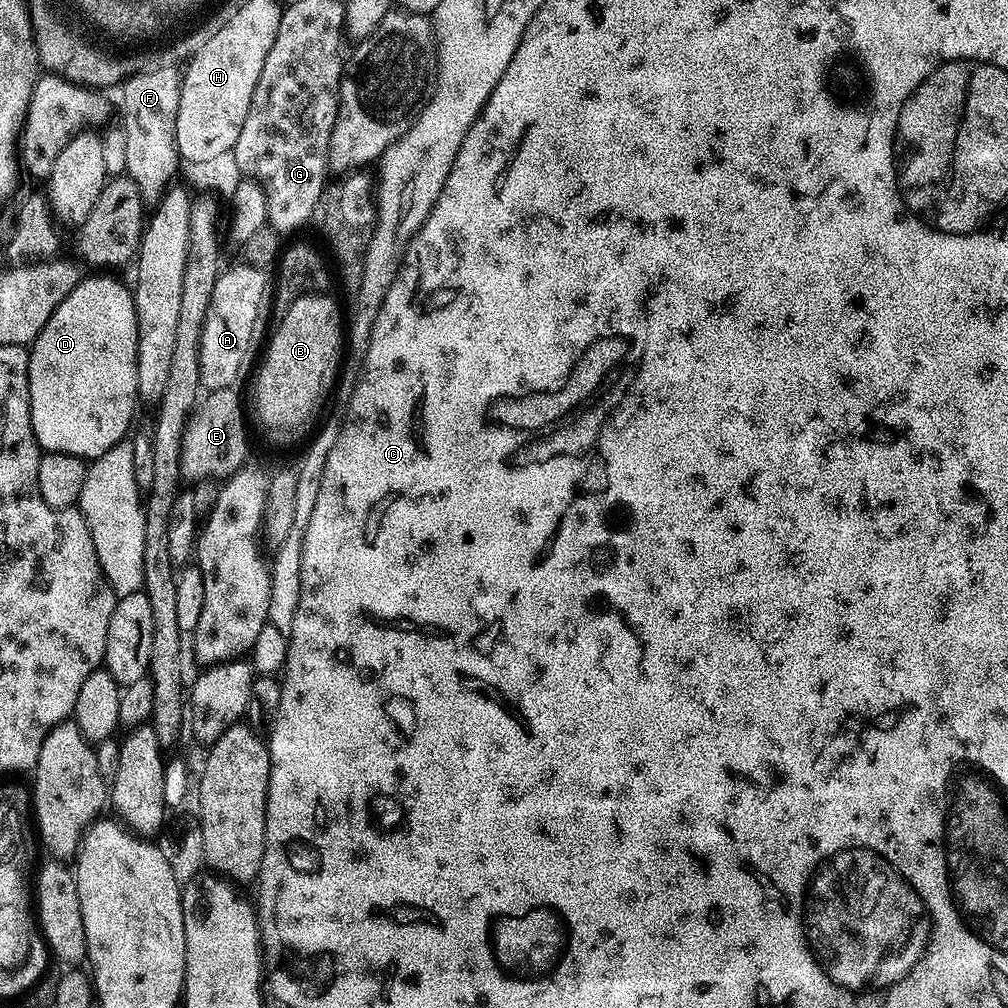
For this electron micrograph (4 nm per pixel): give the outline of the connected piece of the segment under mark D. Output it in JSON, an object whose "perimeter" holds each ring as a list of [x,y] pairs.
{"perimeter":[[[112,274],[92,275],[96,276],[90,277],[89,280],[88,277],[81,279],[76,289],[56,307],[54,314],[46,322],[46,326],[32,341],[28,352],[28,405],[32,419],[32,433],[36,436],[36,443],[45,453],[60,452],[63,456],[79,457],[84,462],[96,460],[129,435],[133,427],[132,415],[136,412],[136,400],[138,401],[138,318],[134,310],[132,288],[124,285],[120,280],[115,280],[112,277],[115,275]]]}

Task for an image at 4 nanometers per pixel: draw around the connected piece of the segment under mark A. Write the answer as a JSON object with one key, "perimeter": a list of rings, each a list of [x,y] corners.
{"perimeter":[[[237,262],[233,268],[226,267],[219,273],[214,282],[214,290],[210,297],[209,309],[206,310],[205,324],[202,326],[200,344],[200,387],[208,392],[217,392],[223,388],[231,388],[236,379],[253,363],[252,343],[256,340],[256,323],[264,312],[264,295],[270,292],[270,276],[265,269],[256,268],[252,264]]]}

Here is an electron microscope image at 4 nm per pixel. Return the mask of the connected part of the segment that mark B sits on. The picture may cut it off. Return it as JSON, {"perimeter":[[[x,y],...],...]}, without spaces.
{"perimeter":[[[309,294],[296,299],[279,317],[280,325],[264,352],[264,361],[255,365],[250,416],[256,419],[265,438],[276,444],[292,444],[309,435],[308,427],[315,422],[328,396],[328,387],[336,380],[336,371],[340,368],[340,348],[342,352],[342,320],[340,324],[340,308],[330,297],[328,294]]]}

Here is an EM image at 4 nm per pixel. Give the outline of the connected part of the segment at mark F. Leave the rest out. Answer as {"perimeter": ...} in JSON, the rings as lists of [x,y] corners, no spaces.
{"perimeter":[[[160,66],[160,74],[149,74],[147,70],[142,70],[140,72],[140,78],[134,78],[132,76],[132,82],[128,84],[126,92],[123,92],[121,88],[117,87],[114,92],[115,99],[120,102],[120,116],[124,121],[122,121],[122,127],[124,129],[124,137],[126,138],[126,166],[124,171],[131,180],[136,183],[138,190],[140,191],[140,197],[146,202],[156,202],[159,201],[160,197],[163,195],[165,188],[169,185],[168,179],[176,172],[176,167],[182,164],[180,159],[180,153],[176,151],[176,141],[174,139],[174,125],[176,122],[176,111],[178,110],[178,102],[180,101],[180,81],[182,79],[181,73],[177,71],[175,67],[168,66],[168,74],[162,74],[162,66]]]}

